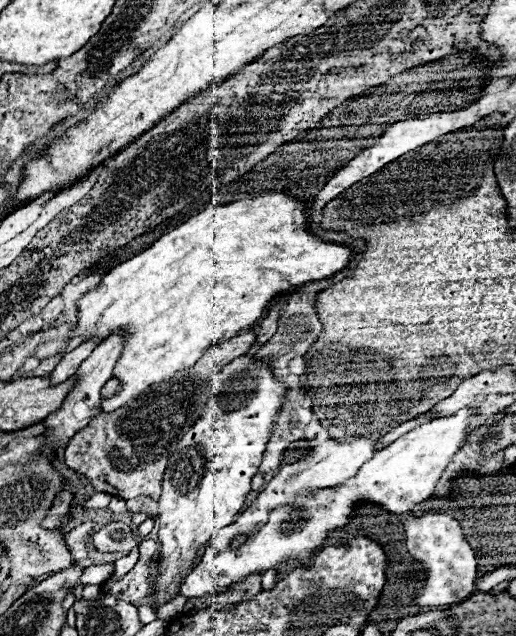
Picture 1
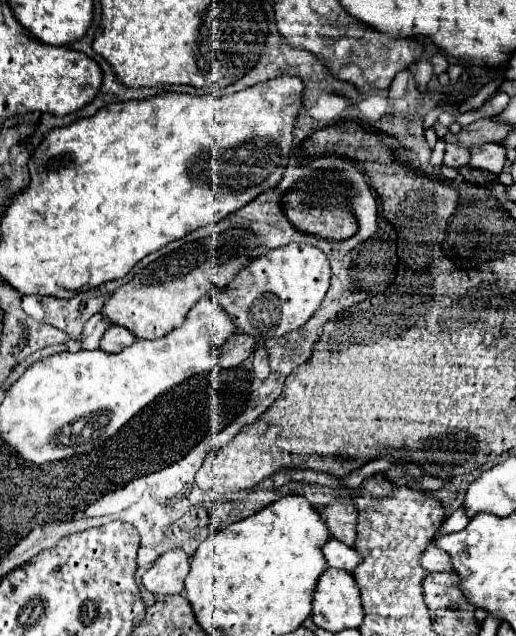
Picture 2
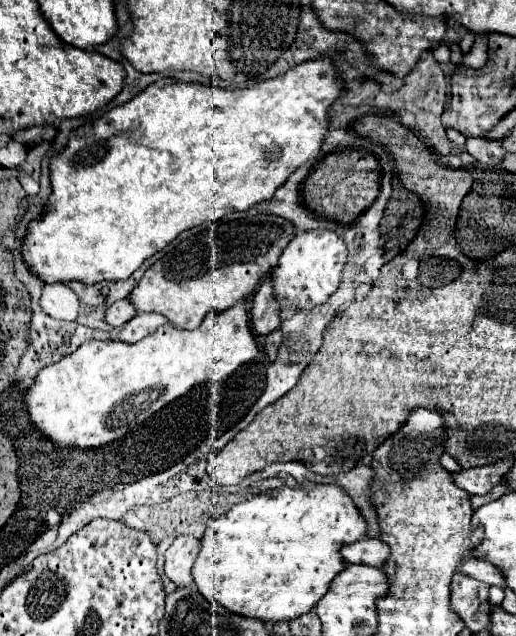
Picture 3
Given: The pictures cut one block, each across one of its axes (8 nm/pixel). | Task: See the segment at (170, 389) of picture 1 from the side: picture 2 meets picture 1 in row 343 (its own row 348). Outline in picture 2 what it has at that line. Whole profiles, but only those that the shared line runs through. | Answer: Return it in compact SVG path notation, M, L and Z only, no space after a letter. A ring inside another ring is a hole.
M232 334L228 338L228 342L218 350L220 356L220 368L234 368L238 366L242 360L246 360L254 348L256 348L258 340L254 340L254 336L248 334Z

